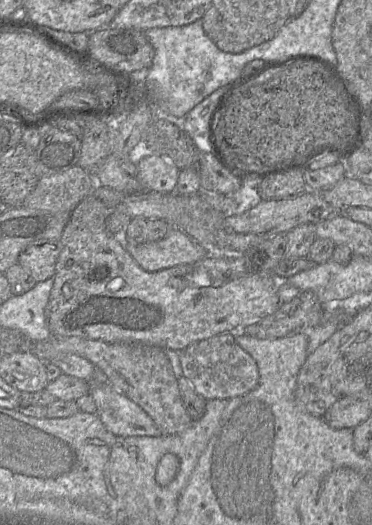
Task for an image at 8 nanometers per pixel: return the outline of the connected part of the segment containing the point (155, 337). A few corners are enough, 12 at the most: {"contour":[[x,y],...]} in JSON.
{"contour":[[89,194],[59,239],[52,339],[180,352],[277,311],[243,254],[144,270]]}

